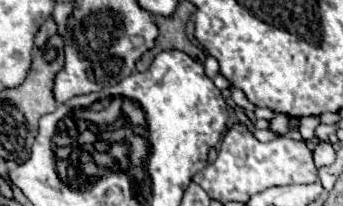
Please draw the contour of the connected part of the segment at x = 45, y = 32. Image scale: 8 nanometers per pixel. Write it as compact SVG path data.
M47 19L47 21L39 27L39 33L35 35L35 45L37 45L37 47L43 47L45 41L47 41L55 31L57 31L55 21L53 21L53 19Z

